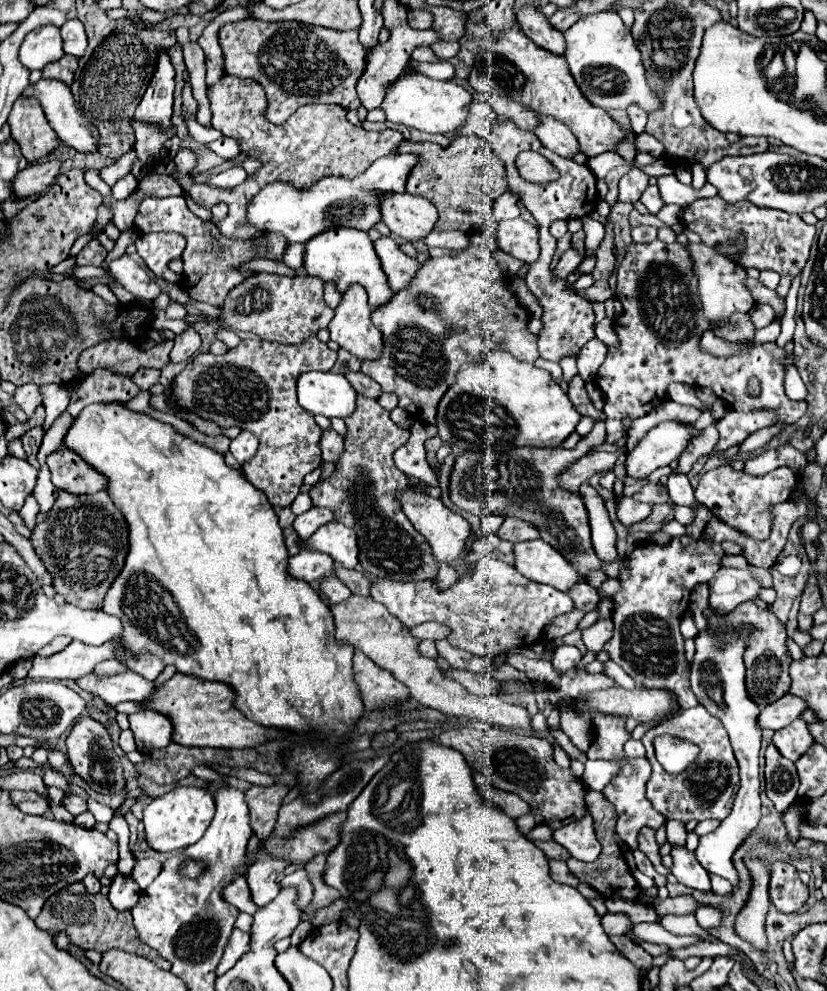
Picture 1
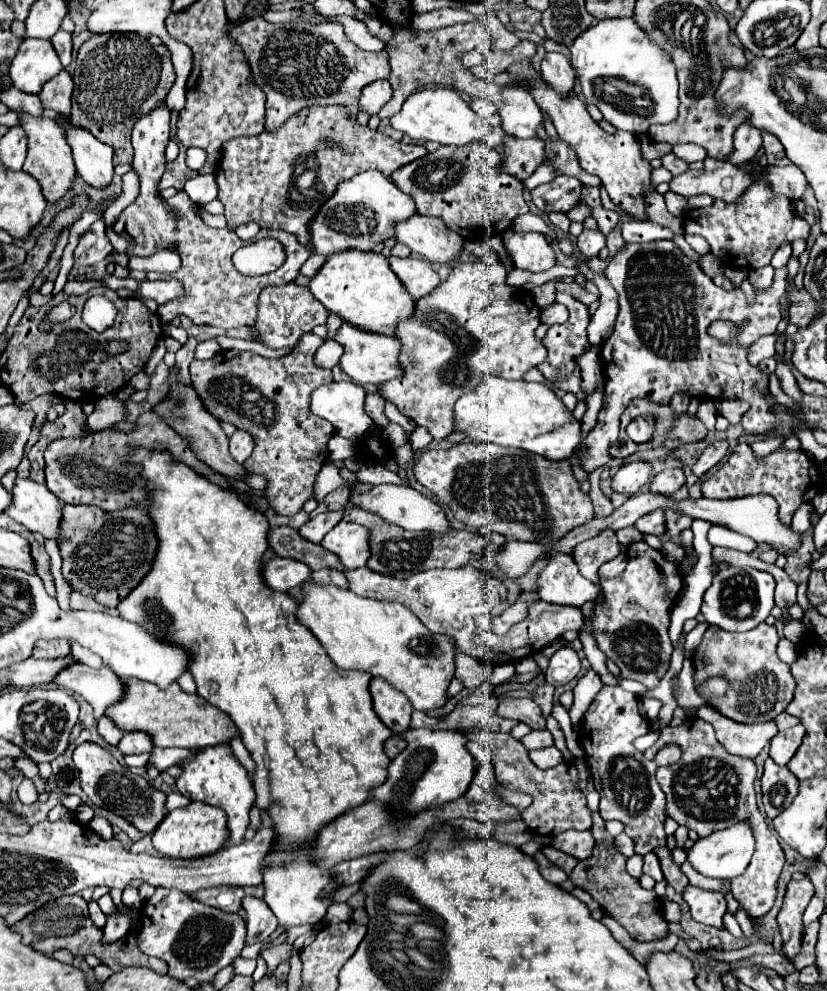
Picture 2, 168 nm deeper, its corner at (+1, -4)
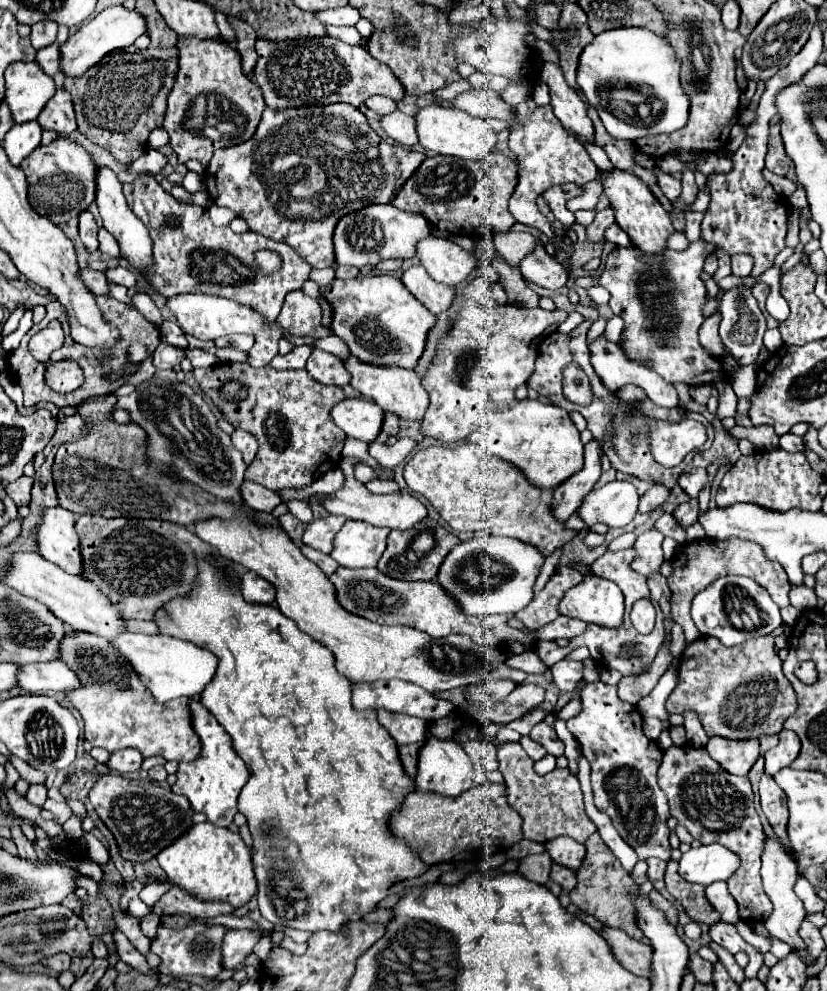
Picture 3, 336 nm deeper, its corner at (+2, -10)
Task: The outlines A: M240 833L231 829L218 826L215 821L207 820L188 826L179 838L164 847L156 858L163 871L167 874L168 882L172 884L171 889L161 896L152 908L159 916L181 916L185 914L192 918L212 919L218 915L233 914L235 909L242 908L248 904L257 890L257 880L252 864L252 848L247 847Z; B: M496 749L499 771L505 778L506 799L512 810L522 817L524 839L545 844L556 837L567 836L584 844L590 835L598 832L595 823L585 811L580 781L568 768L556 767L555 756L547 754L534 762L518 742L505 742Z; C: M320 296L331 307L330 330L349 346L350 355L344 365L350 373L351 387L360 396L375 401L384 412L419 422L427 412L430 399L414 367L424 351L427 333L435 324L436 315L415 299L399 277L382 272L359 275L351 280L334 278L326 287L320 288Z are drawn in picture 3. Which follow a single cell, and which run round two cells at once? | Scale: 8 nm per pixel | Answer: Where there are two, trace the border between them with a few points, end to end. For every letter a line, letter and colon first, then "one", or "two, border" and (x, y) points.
A: two, border (172, 885), (175, 884), (196, 896), (206, 899), (226, 900), (235, 908)
B: two, border (534, 762), (533, 769), (541, 775), (556, 767)
C: two, border (350, 354), (365, 362), (394, 363), (413, 369)

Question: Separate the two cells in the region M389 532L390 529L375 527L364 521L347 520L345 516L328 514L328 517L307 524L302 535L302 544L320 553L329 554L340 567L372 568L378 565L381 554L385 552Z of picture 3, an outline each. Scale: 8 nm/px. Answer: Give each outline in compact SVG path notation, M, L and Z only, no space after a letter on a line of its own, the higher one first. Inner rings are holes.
M332 514L311 521L302 535L302 544L320 551L320 553L328 554L332 551L336 533L341 530L346 521L348 520L345 516Z
M348 520L336 533L332 551L328 554L340 567L349 569L376 567L381 554L385 552L389 532L390 529L375 527L364 521Z

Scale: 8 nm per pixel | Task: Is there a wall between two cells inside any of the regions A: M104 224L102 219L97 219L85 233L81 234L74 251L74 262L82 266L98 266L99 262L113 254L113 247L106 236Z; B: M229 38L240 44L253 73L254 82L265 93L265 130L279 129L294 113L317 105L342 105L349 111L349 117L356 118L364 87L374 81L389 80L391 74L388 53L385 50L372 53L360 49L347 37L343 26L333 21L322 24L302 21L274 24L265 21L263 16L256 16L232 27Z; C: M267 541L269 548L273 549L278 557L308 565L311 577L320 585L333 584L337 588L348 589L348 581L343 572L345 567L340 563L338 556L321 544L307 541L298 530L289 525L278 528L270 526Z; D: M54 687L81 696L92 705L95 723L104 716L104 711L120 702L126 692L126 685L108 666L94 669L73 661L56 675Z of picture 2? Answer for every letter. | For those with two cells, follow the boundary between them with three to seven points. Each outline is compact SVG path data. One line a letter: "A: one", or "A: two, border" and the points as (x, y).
A: one
B: one
C: two, border (342, 570), (323, 567), (311, 572)
D: one

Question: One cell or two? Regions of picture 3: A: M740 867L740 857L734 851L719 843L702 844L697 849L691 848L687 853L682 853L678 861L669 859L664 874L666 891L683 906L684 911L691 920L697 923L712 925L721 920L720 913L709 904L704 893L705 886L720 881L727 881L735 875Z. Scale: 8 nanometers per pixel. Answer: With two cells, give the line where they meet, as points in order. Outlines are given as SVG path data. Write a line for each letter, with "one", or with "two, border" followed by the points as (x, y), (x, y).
A: two, border (678, 862), (677, 871), (686, 880), (704, 886)

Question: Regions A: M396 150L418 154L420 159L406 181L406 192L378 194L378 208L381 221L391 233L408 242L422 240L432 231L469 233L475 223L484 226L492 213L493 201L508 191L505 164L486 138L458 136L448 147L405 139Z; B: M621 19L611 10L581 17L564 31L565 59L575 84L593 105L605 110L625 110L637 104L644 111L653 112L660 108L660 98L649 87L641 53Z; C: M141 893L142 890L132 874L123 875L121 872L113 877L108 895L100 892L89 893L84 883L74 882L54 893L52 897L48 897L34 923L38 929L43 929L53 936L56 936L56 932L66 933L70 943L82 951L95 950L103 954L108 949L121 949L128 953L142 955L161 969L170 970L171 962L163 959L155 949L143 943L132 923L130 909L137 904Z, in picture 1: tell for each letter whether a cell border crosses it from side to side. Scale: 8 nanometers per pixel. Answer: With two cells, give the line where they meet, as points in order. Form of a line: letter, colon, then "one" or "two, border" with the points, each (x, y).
A: two, border (405, 192), (411, 192), (426, 198), (436, 208), (437, 218), (433, 226), (434, 230)
B: one
C: two, border (108, 895), (108, 901), (118, 911), (129, 910)

